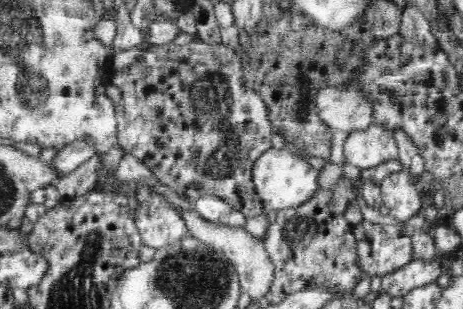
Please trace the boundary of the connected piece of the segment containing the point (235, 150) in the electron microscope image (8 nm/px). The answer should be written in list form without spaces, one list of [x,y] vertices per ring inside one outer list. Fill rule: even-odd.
[[[193,40],[184,45],[175,45],[170,42],[166,45],[163,44],[163,47],[151,47],[142,67],[141,65],[134,67],[133,64],[130,64],[128,71],[115,70],[111,82],[121,87],[121,94],[123,94],[123,100],[116,107],[118,144],[124,148],[125,152],[130,153],[138,161],[143,163],[143,165],[147,166],[151,170],[153,177],[161,185],[169,187],[171,191],[175,191],[175,193],[181,195],[191,205],[202,195],[213,194],[230,203],[235,209],[238,209],[245,215],[245,217],[253,217],[255,219],[257,215],[265,212],[260,199],[254,193],[255,185],[252,179],[252,167],[259,156],[263,155],[267,149],[272,148],[273,126],[268,119],[269,115],[266,104],[257,91],[247,84],[247,79],[245,79],[245,74],[243,74],[241,57],[237,56],[233,49],[225,46],[223,43],[205,47],[201,40]]]

